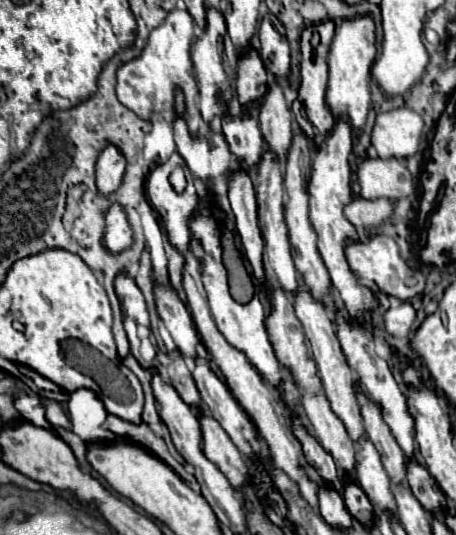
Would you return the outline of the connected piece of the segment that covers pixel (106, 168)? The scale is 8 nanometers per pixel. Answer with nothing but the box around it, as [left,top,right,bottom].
[96,146,126,194]

